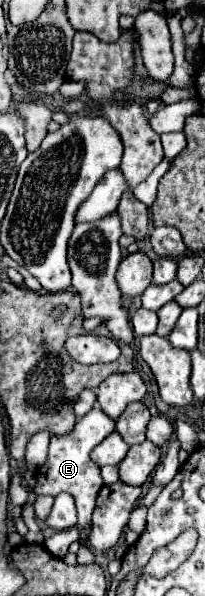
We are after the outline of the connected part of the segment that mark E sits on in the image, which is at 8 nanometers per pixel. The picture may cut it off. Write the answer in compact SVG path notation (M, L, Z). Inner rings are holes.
M96 405L88 415L84 415L82 419L76 421L76 427L74 427L74 431L70 435L52 437L52 441L50 441L48 459L46 459L44 467L38 469L38 473L36 473L38 483L34 487L34 493L36 495L50 495L52 497L56 497L59 493L70 493L76 499L76 507L78 507L77 524L72 529L56 532L44 541L44 546L54 557L64 559L70 544L78 541L80 529L90 523L98 491L104 485L102 477L100 477L100 467L90 459L90 451L98 443L102 443L114 431L114 427L116 427L114 419L106 417L106 413L102 413L100 405Z

